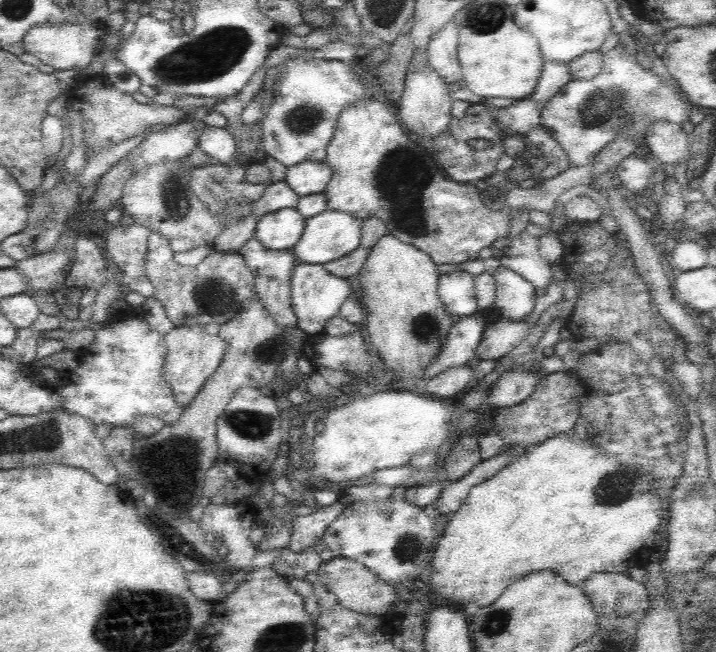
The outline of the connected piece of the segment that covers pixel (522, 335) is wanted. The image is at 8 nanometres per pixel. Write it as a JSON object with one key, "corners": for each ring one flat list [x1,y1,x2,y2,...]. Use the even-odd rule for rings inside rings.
{"corners":[[500,319,489,324,482,332,480,344,476,348,476,357,480,360,498,360,516,348,530,334,533,324,524,320,512,321]]}

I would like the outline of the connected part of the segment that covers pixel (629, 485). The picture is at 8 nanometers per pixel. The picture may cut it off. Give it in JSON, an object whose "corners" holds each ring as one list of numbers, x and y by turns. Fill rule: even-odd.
{"corners":[[573,432,568,434,557,434,555,437,547,438,544,442,530,447,528,452,512,456,511,464,504,466,500,472,492,478,480,482,479,485,470,489,466,502,450,516,450,520,444,526,444,532,437,540,435,550,430,560,431,566,426,574,426,584,430,584,430,590,442,594,450,602,455,602,458,607,465,606,468,602,474,602,478,606,490,606,496,602,496,598,514,582,524,578,526,574,536,571,549,570,560,574,568,583,580,586,592,573,627,573,630,566,644,566,650,560,650,554,656,549,654,536,656,536,662,522,662,510,666,507,664,500,660,500,656,489,650,485,648,477,638,473,636,467,628,464,621,464,618,460,608,457,608,454,601,450,600,445,592,440,576,438]]}

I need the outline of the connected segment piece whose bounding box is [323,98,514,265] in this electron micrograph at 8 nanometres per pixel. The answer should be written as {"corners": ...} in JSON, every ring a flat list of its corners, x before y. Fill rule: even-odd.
{"corners":[[371,98,347,104,335,127,325,160,332,167,330,182,323,193,328,200,328,209,352,214,361,221,372,216,381,218,390,233,429,254,437,265,474,260,482,248,490,247,495,240,508,235,514,222,509,209,489,208,480,198,480,190,476,186,444,178,436,168,436,162,430,158,431,154,408,138,396,109,383,100]]}

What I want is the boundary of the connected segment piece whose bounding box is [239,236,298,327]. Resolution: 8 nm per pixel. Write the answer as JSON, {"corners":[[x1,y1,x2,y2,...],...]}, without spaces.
{"corners":[[252,236,240,249,248,268,254,273,255,294,264,308,274,315,274,321,282,327,296,327,297,316,291,299,292,270,298,264,292,250,274,250,266,248,256,236]]}

